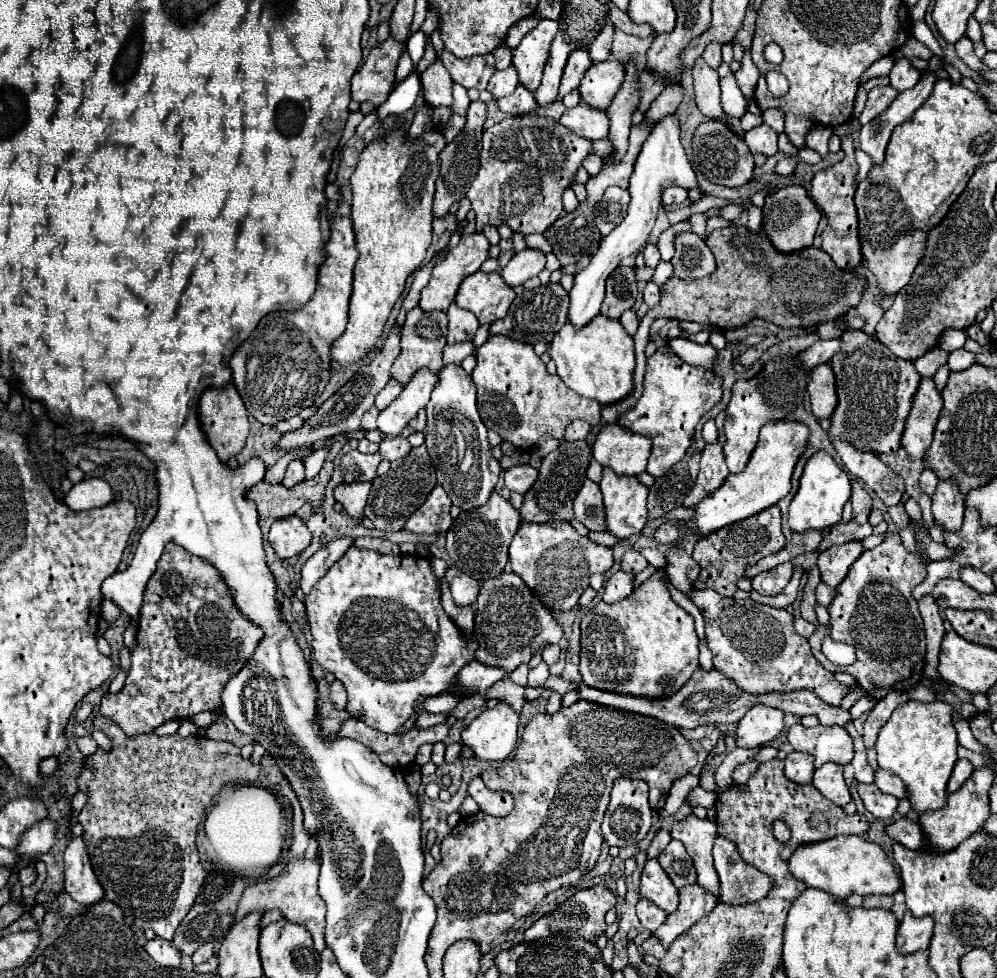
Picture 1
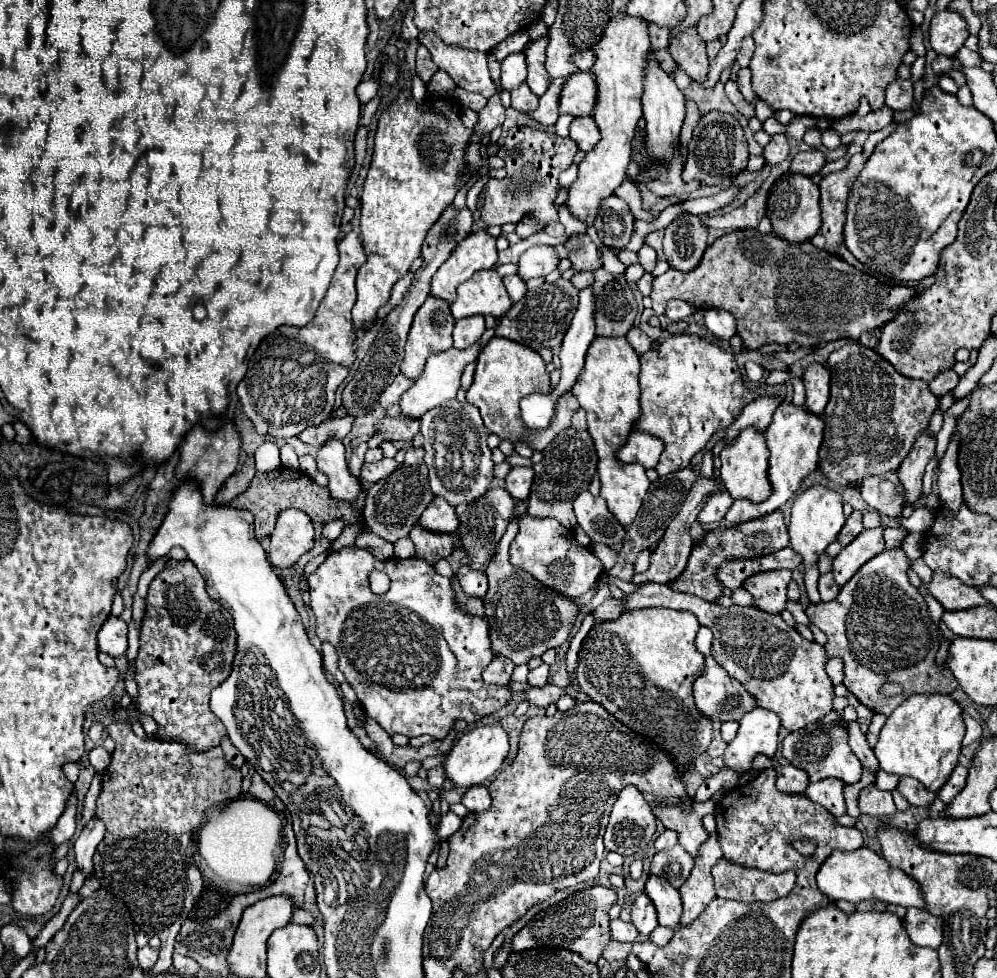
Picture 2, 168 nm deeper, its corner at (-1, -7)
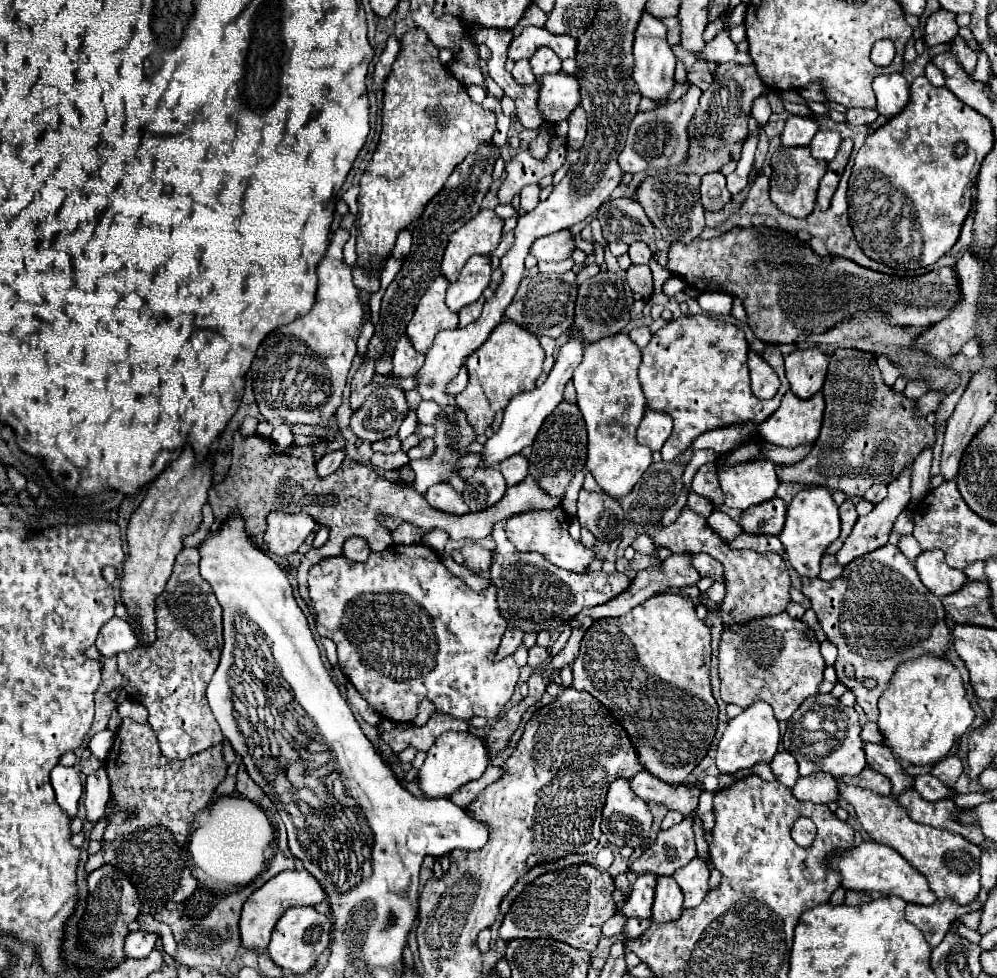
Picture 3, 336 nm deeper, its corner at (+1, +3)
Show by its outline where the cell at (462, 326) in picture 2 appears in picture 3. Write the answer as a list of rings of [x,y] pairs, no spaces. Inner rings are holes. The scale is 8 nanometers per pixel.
[[[480,297],[476,303],[466,305],[466,307],[458,313],[458,315],[460,315],[460,325],[464,327],[464,325],[476,321],[476,319],[480,317],[480,313],[482,313],[482,305],[484,305],[484,297]]]

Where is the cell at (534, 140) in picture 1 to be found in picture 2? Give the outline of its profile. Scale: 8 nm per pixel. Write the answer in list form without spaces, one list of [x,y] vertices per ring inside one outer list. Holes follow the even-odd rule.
[[[512,127],[506,137],[500,139],[496,155],[504,161],[506,177],[490,177],[484,191],[478,195],[482,207],[482,221],[492,225],[520,223],[524,217],[536,219],[542,229],[558,223],[558,205],[556,195],[560,191],[558,177],[572,165],[578,147],[570,137],[558,137],[554,131],[534,129],[534,127]]]

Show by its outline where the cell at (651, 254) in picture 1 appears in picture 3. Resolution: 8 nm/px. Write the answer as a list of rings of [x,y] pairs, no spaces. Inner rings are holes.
[[[642,241],[632,243],[632,245],[630,245],[630,249],[628,249],[628,255],[630,255],[630,261],[632,261],[634,265],[648,263],[648,261],[650,261],[650,257],[652,257],[652,253],[650,253],[648,245],[646,245],[646,243],[642,243]]]

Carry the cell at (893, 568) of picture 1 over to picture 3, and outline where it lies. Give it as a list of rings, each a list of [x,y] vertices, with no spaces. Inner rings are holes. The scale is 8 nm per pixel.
[[[888,543],[854,559],[836,581],[802,577],[802,593],[812,601],[812,609],[828,641],[838,647],[838,659],[834,663],[838,679],[856,695],[856,703],[864,709],[868,721],[878,719],[878,697],[886,691],[894,669],[902,661],[926,653],[936,657],[946,655],[950,633],[944,621],[944,605],[940,597],[922,585],[914,563],[896,545]],[[846,663],[854,667],[854,679],[846,677]],[[866,677],[876,679],[878,687],[868,691],[862,685]]]

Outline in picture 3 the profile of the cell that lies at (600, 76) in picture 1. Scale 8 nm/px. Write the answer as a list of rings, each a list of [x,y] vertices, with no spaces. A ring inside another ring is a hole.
[[[562,71],[556,75],[540,77],[538,111],[542,113],[544,121],[548,123],[564,121],[578,103],[580,103],[580,91],[576,77],[564,75]]]

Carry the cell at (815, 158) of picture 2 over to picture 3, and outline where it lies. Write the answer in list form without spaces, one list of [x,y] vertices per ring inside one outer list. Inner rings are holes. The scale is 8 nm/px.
[[[824,129],[824,131],[818,131],[814,141],[810,143],[810,149],[812,149],[812,157],[816,159],[822,159],[822,161],[832,161],[838,147],[842,143],[842,137],[838,131],[830,131],[830,129]]]

